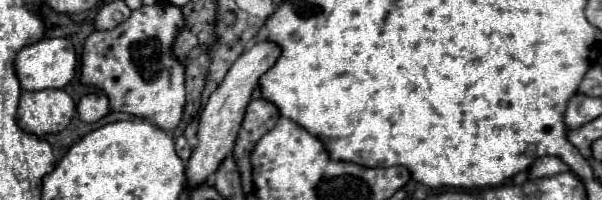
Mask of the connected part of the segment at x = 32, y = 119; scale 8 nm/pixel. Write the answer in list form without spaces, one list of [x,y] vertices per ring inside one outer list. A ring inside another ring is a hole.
[[[64,89],[22,91],[18,127],[26,133],[48,135],[64,131],[74,115],[74,101]]]

